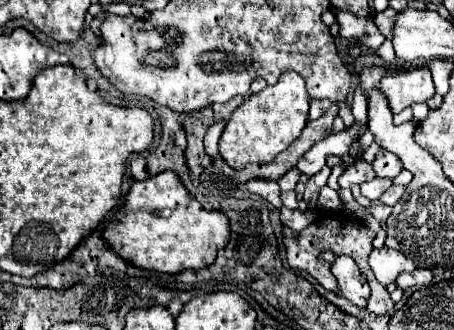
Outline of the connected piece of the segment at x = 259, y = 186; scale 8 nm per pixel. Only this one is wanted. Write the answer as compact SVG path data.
M249 180L247 190L265 198L271 202L275 208L281 208L281 198L279 198L279 184L273 180Z

